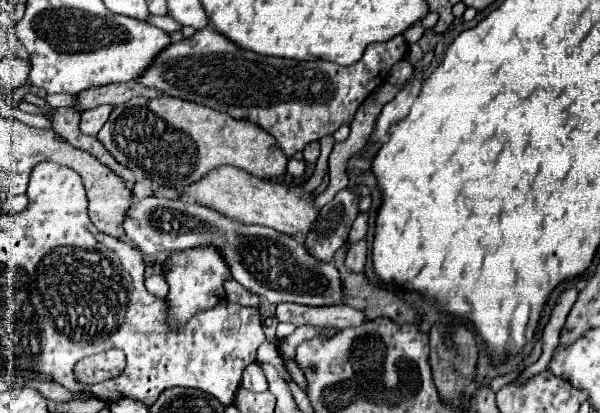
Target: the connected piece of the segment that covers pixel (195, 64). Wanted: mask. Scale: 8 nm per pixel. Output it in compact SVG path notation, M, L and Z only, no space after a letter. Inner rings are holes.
M208 25L194 37L184 39L182 43L172 43L142 79L136 81L166 95L224 111L234 119L252 121L268 131L286 155L292 157L308 143L336 133L342 125L350 125L356 109L388 79L392 65L406 55L406 49L406 39L398 35L388 43L368 45L356 65L340 67L320 59L296 61L260 55L238 47ZM372 71L376 71L376 75L372 75Z

